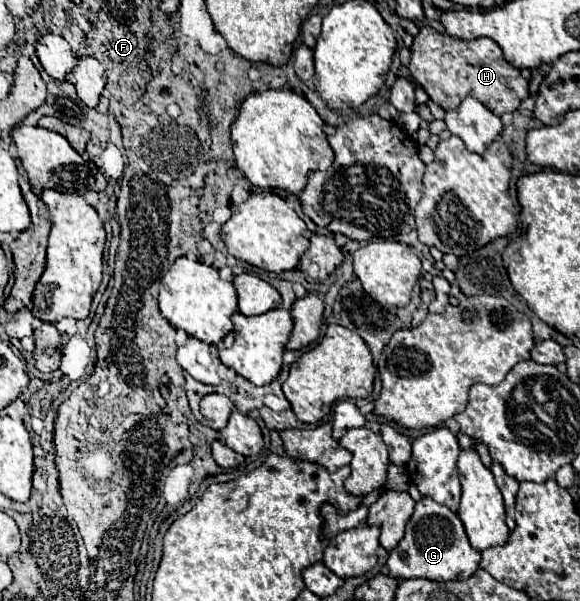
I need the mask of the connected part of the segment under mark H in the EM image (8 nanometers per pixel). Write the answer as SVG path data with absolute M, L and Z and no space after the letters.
M428 25L420 27L420 33L414 37L410 73L428 97L444 111L458 107L458 103L466 97L476 97L494 115L504 115L516 111L522 99L528 97L528 81L516 67L506 63L498 43L486 37L474 41L454 39L448 33L438 33Z

